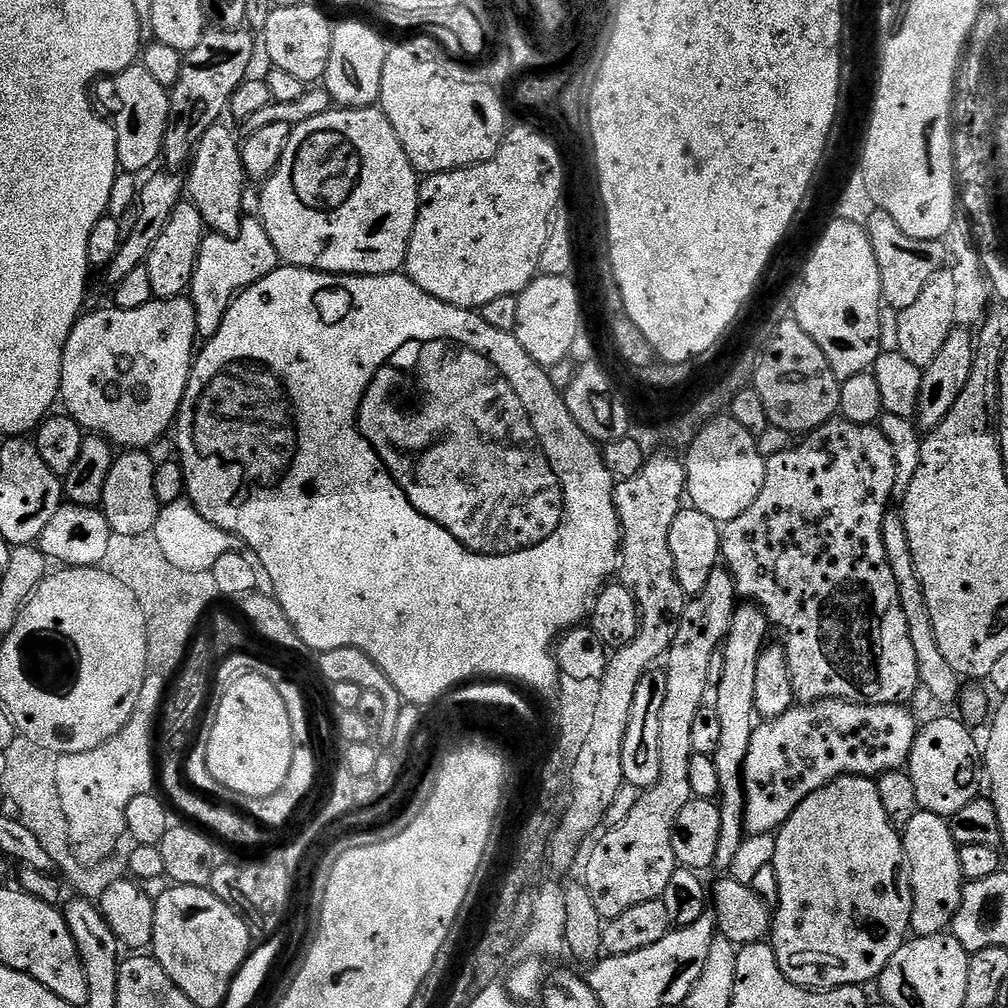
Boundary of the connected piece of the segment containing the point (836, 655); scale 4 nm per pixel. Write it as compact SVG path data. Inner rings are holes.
M833 418L827 424L807 433L797 448L776 452L766 460L766 482L762 494L754 498L754 506L730 523L723 525L720 534L720 554L728 573L736 583L737 597L758 604L768 615L768 623L780 631L779 643L784 649L790 670L790 682L801 704L816 700L847 700L857 704L904 704L915 697L921 687L918 674L918 658L914 658L914 646L910 643L910 626L906 614L902 614L902 602L898 598L898 586L894 582L894 570L886 558L886 546L882 542L884 517L889 515L891 491L895 482L894 447L883 436L879 427L870 424L855 424L843 418Z

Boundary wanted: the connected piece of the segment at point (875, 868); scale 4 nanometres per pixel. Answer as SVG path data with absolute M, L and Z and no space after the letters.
M840 776L831 780L822 790L810 794L790 814L790 818L775 833L776 845L772 869L778 878L778 898L774 901L774 915L770 929L770 943L782 974L792 984L809 990L827 990L830 988L846 988L849 986L867 985L867 980L875 981L880 972L894 958L894 954L909 939L912 926L912 881L906 871L904 859L904 842L901 833L886 818L886 810L882 806L882 798L878 798L878 783L866 776Z

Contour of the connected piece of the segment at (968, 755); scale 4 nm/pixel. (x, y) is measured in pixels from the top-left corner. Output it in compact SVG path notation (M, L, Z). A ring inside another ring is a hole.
M940 716L916 733L916 741L906 765L908 777L914 782L920 808L942 817L953 816L966 802L981 795L982 748L972 737L973 729L959 718Z

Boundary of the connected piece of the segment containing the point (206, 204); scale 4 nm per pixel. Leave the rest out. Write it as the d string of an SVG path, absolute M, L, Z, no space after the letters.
M221 122L206 130L192 153L190 167L186 175L186 196L202 214L205 225L213 233L222 236L238 237L241 232L244 212L244 163L240 153L242 144L236 136Z

